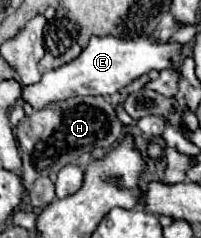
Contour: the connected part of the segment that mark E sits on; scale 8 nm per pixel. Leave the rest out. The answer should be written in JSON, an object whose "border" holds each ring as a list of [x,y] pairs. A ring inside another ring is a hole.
{"border":[[[92,37],[88,47],[70,63],[50,69],[42,73],[38,83],[26,85],[22,89],[22,101],[32,105],[34,111],[44,109],[50,103],[60,103],[70,97],[78,95],[112,95],[118,89],[126,87],[140,75],[148,73],[150,69],[162,71],[170,67],[174,55],[182,51],[180,45],[174,43],[154,43],[152,39],[138,37],[138,39],[118,39],[118,37]]]}

